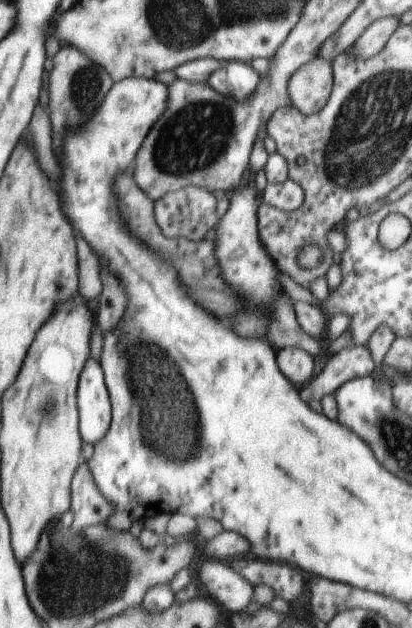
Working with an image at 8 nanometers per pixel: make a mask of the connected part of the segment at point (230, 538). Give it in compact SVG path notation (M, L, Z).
M223 530L223 533L205 540L203 545L204 558L213 560L228 561L236 556L245 556L249 554L249 541L241 533L235 533L231 530Z

